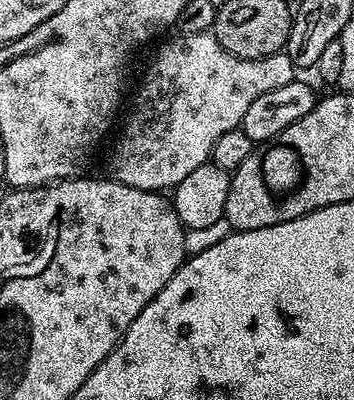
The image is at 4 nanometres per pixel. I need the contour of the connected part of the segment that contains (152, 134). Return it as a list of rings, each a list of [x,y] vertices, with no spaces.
[[[213,32],[206,33],[190,33],[187,37],[178,37],[175,41],[166,41],[154,53],[154,58],[146,65],[146,70],[142,73],[142,86],[134,93],[134,110],[127,115],[122,121],[122,130],[118,133],[118,138],[114,141],[114,146],[110,149],[110,173],[109,176],[115,181],[124,183],[128,187],[136,187],[140,191],[170,191],[175,185],[180,183],[180,179],[185,179],[192,171],[196,171],[196,167],[207,164],[210,161],[212,151],[216,147],[216,141],[222,135],[228,135],[228,131],[239,128],[244,114],[248,112],[248,107],[252,107],[255,99],[260,99],[260,95],[264,95],[264,91],[272,91],[276,87],[284,87],[284,83],[295,80],[296,70],[290,62],[290,57],[285,51],[276,55],[268,55],[264,59],[244,59],[232,55],[228,51],[224,51],[224,47],[220,47],[220,43],[214,38]]]

